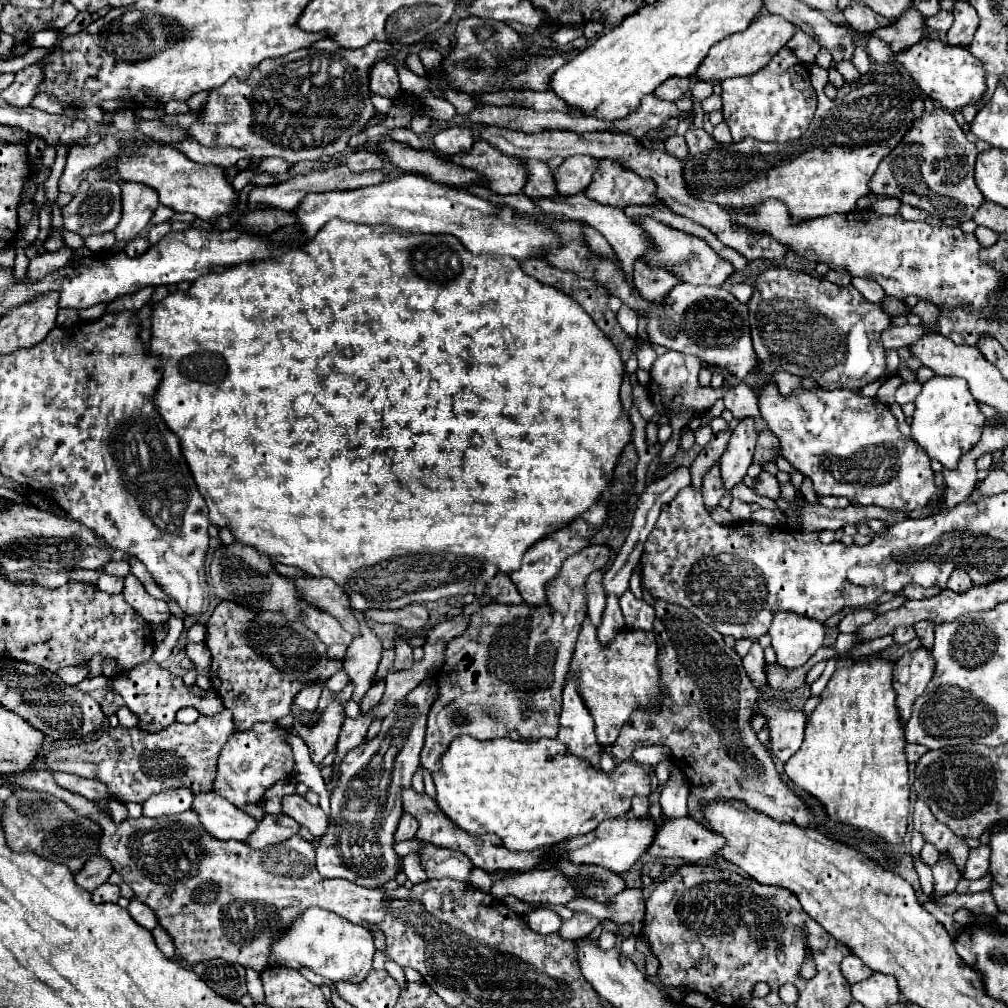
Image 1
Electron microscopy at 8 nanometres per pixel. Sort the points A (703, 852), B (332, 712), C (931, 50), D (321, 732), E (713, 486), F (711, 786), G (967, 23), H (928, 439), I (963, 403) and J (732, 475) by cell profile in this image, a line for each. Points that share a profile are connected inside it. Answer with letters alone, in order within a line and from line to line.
A
B D
C
E
F
G
H I
J

